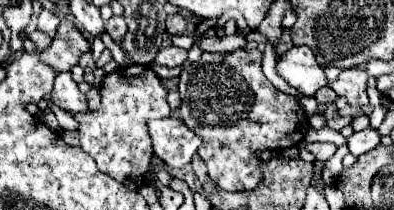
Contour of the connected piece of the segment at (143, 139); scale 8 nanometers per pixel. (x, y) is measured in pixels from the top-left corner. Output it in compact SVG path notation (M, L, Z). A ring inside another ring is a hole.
M131 65L105 75L101 83L101 107L89 115L75 115L79 121L81 149L95 159L101 173L117 179L119 183L127 179L145 183L149 159L153 155L147 121L169 117L165 97L167 91L161 79L145 65Z

